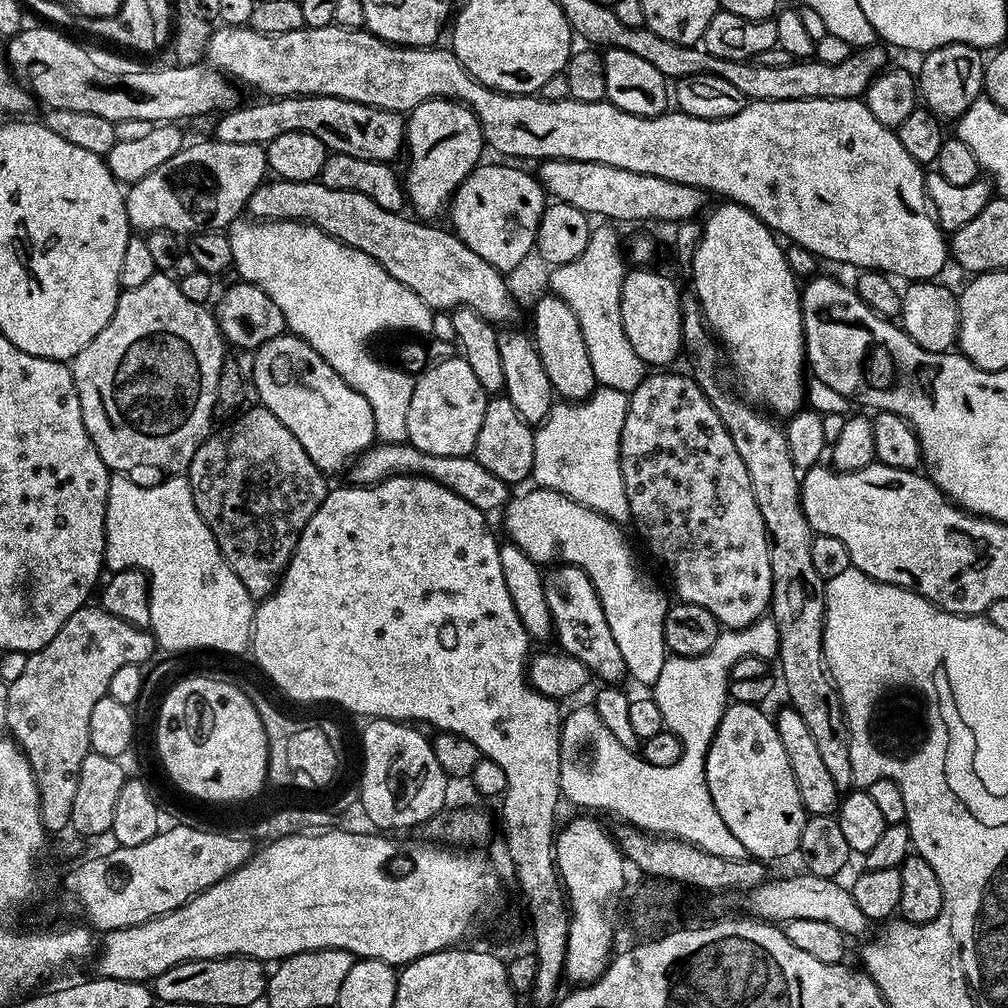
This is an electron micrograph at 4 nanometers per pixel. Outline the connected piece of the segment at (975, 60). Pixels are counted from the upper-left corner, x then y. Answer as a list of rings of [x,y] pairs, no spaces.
[[[947,44],[933,52],[923,53],[918,71],[918,96],[923,107],[944,122],[955,122],[976,100],[981,99],[984,90],[985,57],[981,49],[965,44]]]

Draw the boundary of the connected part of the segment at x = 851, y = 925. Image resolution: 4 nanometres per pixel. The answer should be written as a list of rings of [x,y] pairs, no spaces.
[[[792,876],[789,880],[769,878],[757,888],[751,889],[752,908],[757,917],[765,922],[787,922],[794,918],[811,918],[818,922],[830,922],[830,926],[838,926],[845,937],[860,936],[870,922],[862,910],[858,910],[858,902],[854,902],[851,891],[839,883],[839,879],[830,876]]]

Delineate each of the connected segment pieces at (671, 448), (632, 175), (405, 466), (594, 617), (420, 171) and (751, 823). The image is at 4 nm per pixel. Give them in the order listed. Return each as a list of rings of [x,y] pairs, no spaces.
[[[660,370],[657,376],[648,374],[628,397],[628,413],[625,425],[622,426],[620,440],[620,466],[622,478],[625,482],[625,494],[629,499],[629,514],[631,523],[640,527],[646,543],[652,547],[652,552],[672,571],[672,584],[681,601],[696,603],[698,606],[710,610],[710,614],[717,619],[719,625],[725,629],[744,629],[754,623],[769,611],[772,602],[772,574],[771,550],[769,548],[769,535],[764,525],[758,502],[755,500],[754,490],[751,486],[750,474],[747,473],[746,462],[742,460],[735,444],[737,437],[731,436],[730,428],[724,424],[717,414],[714,406],[710,404],[706,394],[692,380],[688,374],[675,376],[672,370]]]
[[[541,160],[538,168],[540,168],[540,172],[538,171],[540,186],[553,201],[574,206],[587,212],[592,218],[605,216],[608,219],[605,221],[608,222],[661,220],[664,224],[676,226],[681,222],[688,222],[684,220],[690,219],[691,216],[699,217],[705,211],[704,203],[710,200],[709,193],[702,188],[605,164],[581,160]]]
[[[410,443],[385,444],[372,446],[359,454],[355,461],[356,469],[352,476],[357,485],[371,486],[379,484],[382,480],[387,480],[390,476],[411,476],[413,474],[423,474],[430,477],[431,480],[437,480],[444,484],[454,494],[466,498],[470,506],[474,506],[479,512],[485,514],[499,513],[507,505],[510,499],[510,485],[498,474],[490,474],[482,462],[478,462],[475,455],[466,456],[435,456],[434,454],[425,454]]]
[[[556,566],[549,572],[552,573],[544,576],[544,592],[552,615],[554,640],[560,643],[559,651],[578,658],[578,662],[585,664],[589,673],[605,685],[619,685],[619,680],[626,676],[626,662],[622,662],[614,634],[610,634],[610,622],[606,622],[592,579],[575,566]]]
[[[424,100],[417,108],[412,109],[411,112],[407,113],[406,116],[406,156],[408,152],[408,169],[402,172],[402,185],[406,193],[407,203],[412,204],[412,208],[417,217],[424,222],[435,221],[435,216],[439,214],[440,211],[447,209],[449,207],[452,193],[458,190],[458,186],[462,183],[471,172],[477,168],[481,163],[482,157],[480,157],[480,151],[485,151],[486,145],[484,142],[484,135],[480,133],[480,123],[477,122],[476,116],[468,107],[464,104],[458,104],[455,100]]]
[[[732,702],[727,705],[716,727],[714,738],[708,743],[704,773],[706,774],[706,786],[710,790],[710,798],[714,802],[714,810],[718,810],[718,814],[722,814],[722,822],[726,822],[726,826],[730,826],[730,834],[734,834],[734,838],[738,838],[738,842],[742,842],[744,851],[749,857],[771,862],[771,860],[780,860],[783,856],[790,855],[791,852],[793,855],[799,849],[806,813],[802,798],[798,794],[798,782],[794,782],[794,770],[790,770],[790,758],[786,758],[786,749],[782,746],[782,738],[778,738],[776,721],[771,715],[767,716],[763,712],[764,710],[763,707],[754,704],[737,704]]]

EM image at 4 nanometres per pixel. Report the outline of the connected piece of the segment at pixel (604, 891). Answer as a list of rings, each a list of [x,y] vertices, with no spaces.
[[[580,814],[577,820],[572,820],[568,825],[561,827],[554,837],[554,847],[556,850],[556,870],[560,874],[562,887],[566,893],[566,907],[570,913],[568,918],[568,937],[566,938],[566,966],[564,967],[564,975],[571,983],[576,986],[592,984],[606,969],[614,955],[612,949],[612,935],[616,932],[616,903],[620,900],[620,891],[624,888],[624,868],[626,869],[626,861],[624,853],[620,851],[615,839],[611,835],[604,833],[604,828],[596,820],[591,820],[591,815]]]

